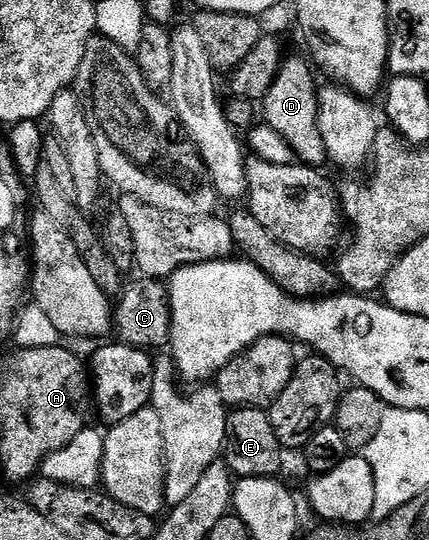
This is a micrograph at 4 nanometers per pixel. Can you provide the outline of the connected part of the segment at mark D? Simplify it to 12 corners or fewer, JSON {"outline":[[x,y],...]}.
{"outline":[[286,56],[263,100],[263,121],[300,164],[327,158],[319,84],[304,56]]}

